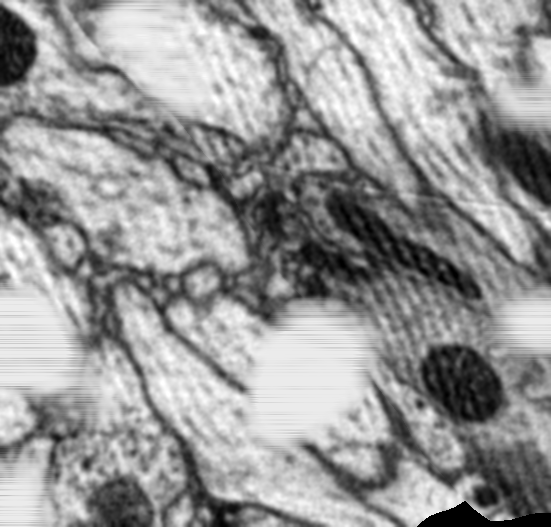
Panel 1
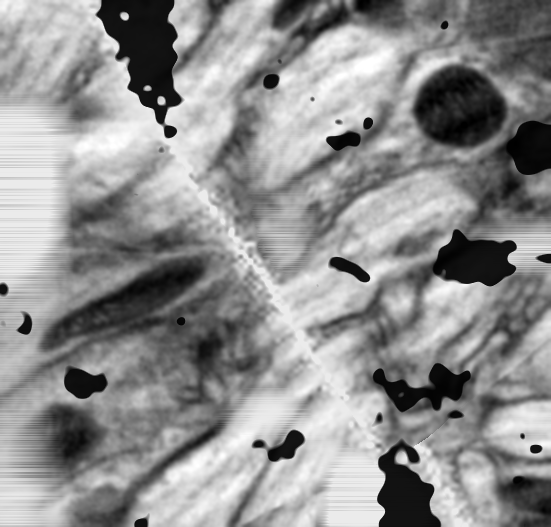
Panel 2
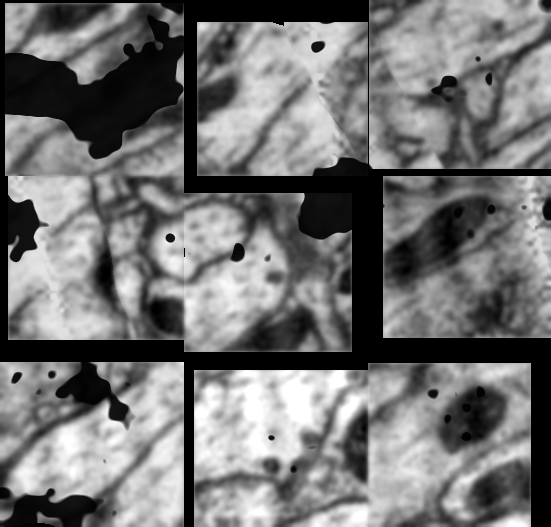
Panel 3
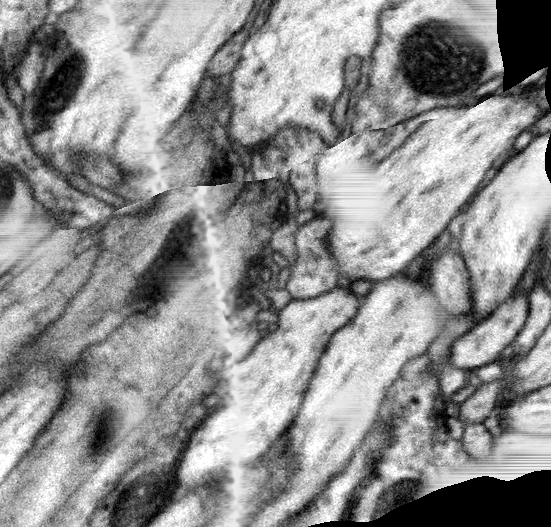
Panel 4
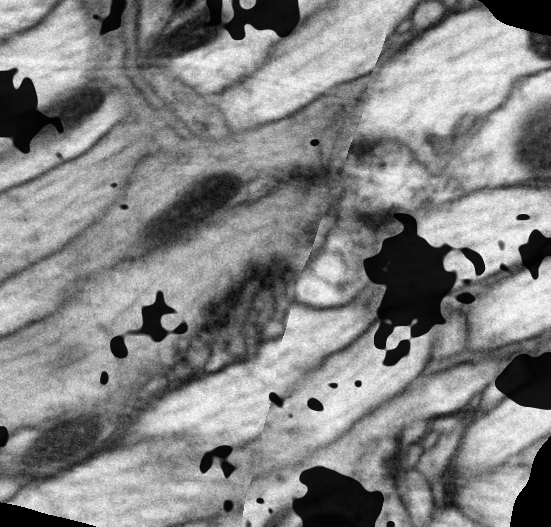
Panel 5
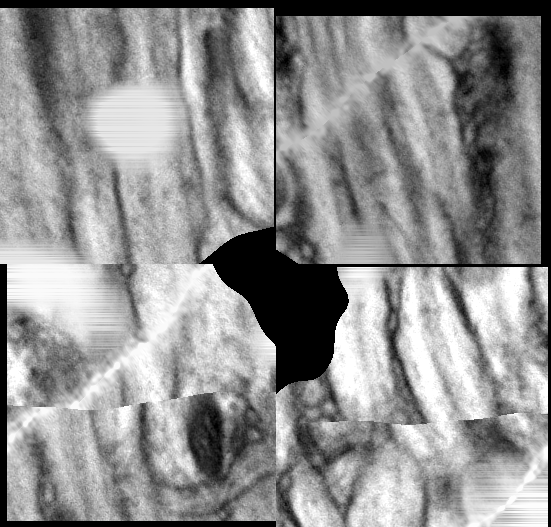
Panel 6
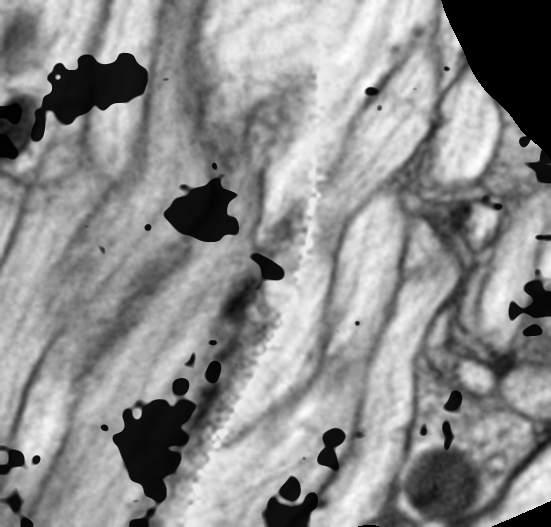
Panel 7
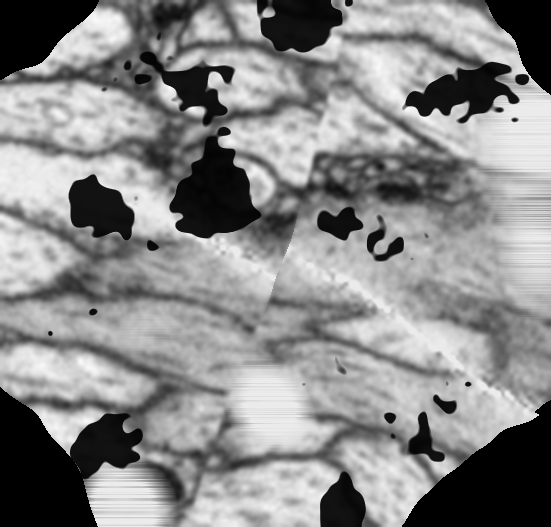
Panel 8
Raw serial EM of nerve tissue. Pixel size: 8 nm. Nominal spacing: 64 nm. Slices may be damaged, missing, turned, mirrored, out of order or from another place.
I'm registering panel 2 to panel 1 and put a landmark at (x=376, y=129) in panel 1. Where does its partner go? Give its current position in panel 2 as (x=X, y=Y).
(x=141, y=197)

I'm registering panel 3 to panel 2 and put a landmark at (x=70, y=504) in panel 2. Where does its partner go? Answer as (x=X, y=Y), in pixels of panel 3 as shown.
(x=482, y=478)

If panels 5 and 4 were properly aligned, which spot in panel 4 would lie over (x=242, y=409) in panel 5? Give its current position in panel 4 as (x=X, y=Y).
(x=278, y=385)

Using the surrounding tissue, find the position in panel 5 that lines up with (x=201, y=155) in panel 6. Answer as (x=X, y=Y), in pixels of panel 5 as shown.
(x=24, y=175)

